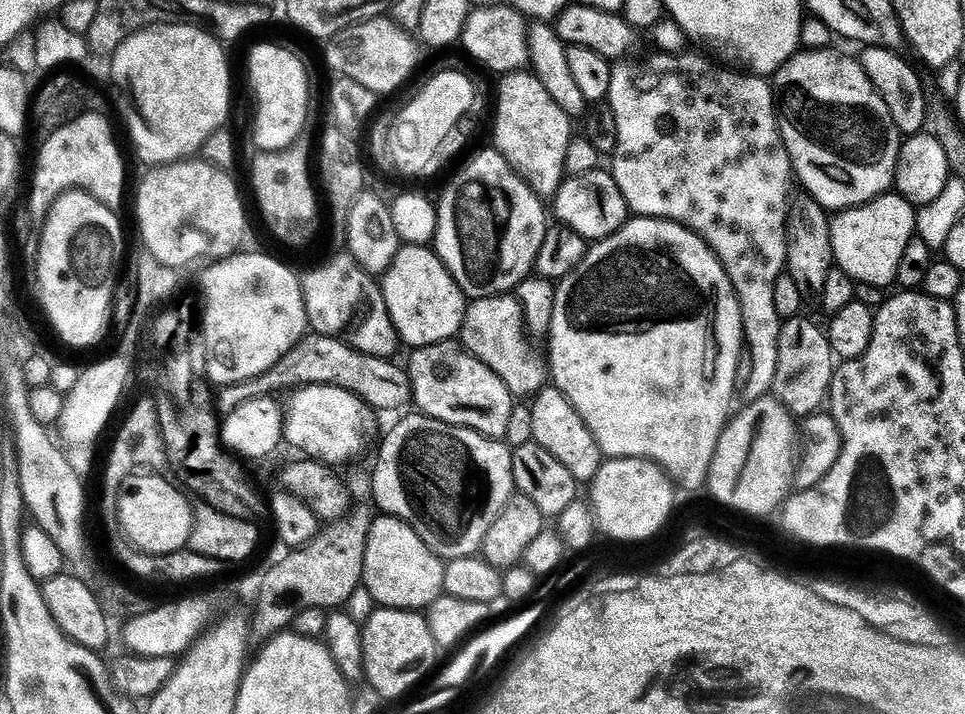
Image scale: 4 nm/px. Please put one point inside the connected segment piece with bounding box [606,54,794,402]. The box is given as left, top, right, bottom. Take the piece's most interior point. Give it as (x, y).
(700, 145)

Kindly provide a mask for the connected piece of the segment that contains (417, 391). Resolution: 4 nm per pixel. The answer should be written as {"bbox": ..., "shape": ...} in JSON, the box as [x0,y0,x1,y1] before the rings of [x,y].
{"bbox":[406,342,514,441],"shape":[[[456,342],[417,348],[411,355],[412,361],[406,364],[406,371],[412,382],[412,399],[415,407],[420,407],[417,408],[419,415],[428,416],[431,420],[448,424],[452,428],[469,428],[488,440],[503,441],[506,426],[510,423],[514,397],[506,382],[502,382],[502,378],[498,378],[494,370],[490,370],[477,356],[467,352]]]}

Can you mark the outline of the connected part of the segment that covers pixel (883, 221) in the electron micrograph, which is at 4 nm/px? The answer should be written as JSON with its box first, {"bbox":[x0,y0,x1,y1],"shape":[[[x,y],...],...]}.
{"bbox":[830,194,917,288],"shape":[[[885,194],[868,204],[835,213],[830,220],[835,267],[860,286],[869,284],[872,288],[884,288],[887,284],[895,285],[898,262],[902,262],[902,253],[917,235],[916,218],[917,209],[899,194]]]}

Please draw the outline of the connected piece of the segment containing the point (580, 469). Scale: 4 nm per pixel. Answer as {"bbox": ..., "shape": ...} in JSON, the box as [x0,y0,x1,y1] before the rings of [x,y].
{"bbox":[530,386,606,482],"shape":[[[545,386],[531,397],[530,407],[534,414],[534,443],[542,446],[542,450],[547,450],[549,454],[554,454],[554,458],[558,458],[558,462],[562,462],[562,466],[566,466],[566,470],[574,474],[577,482],[592,481],[606,457],[566,394],[562,394],[562,390],[555,386]]]}

